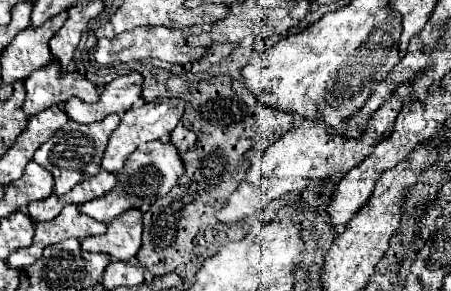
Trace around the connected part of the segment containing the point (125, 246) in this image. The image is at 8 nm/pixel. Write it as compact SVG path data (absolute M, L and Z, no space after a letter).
M128 209L108 223L108 231L104 235L86 237L82 241L82 251L106 253L118 261L130 261L140 249L140 237L142 213L138 209Z

